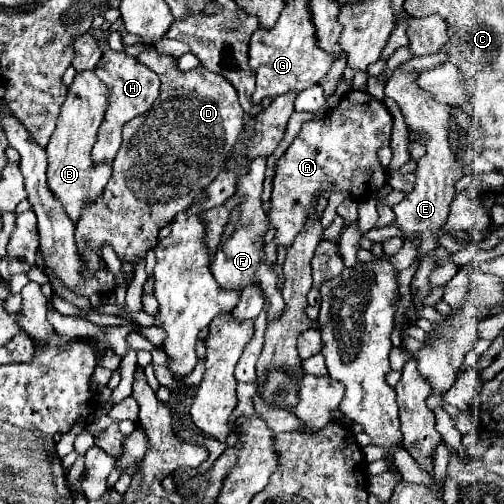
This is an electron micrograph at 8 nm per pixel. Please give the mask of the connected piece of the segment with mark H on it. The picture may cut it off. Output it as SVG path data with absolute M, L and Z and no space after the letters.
M105 51L103 57L99 59L97 67L95 67L99 79L105 81L105 85L109 85L111 89L111 103L109 103L109 111L105 115L105 121L99 129L99 137L97 143L93 145L91 157L93 163L105 163L115 159L119 147L121 147L121 129L127 121L131 121L137 115L143 115L145 111L151 109L151 105L155 103L155 99L159 97L159 77L145 65L141 65L137 59L125 55L125 53L117 53L117 51Z

